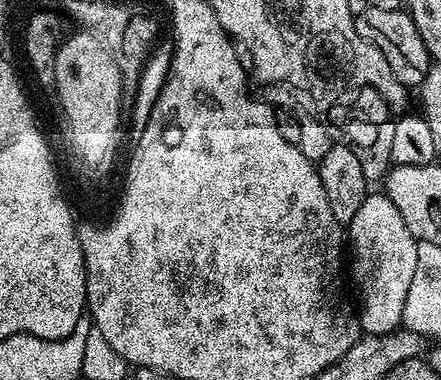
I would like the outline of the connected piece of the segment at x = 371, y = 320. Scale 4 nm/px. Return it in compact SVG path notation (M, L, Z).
M368 194L356 210L356 218L348 226L348 252L354 255L348 268L354 271L354 284L358 287L360 304L360 328L372 336L386 336L397 332L404 314L404 298L408 298L408 286L412 286L412 274L416 274L416 254L419 241L404 226L400 210L392 206L385 194Z

